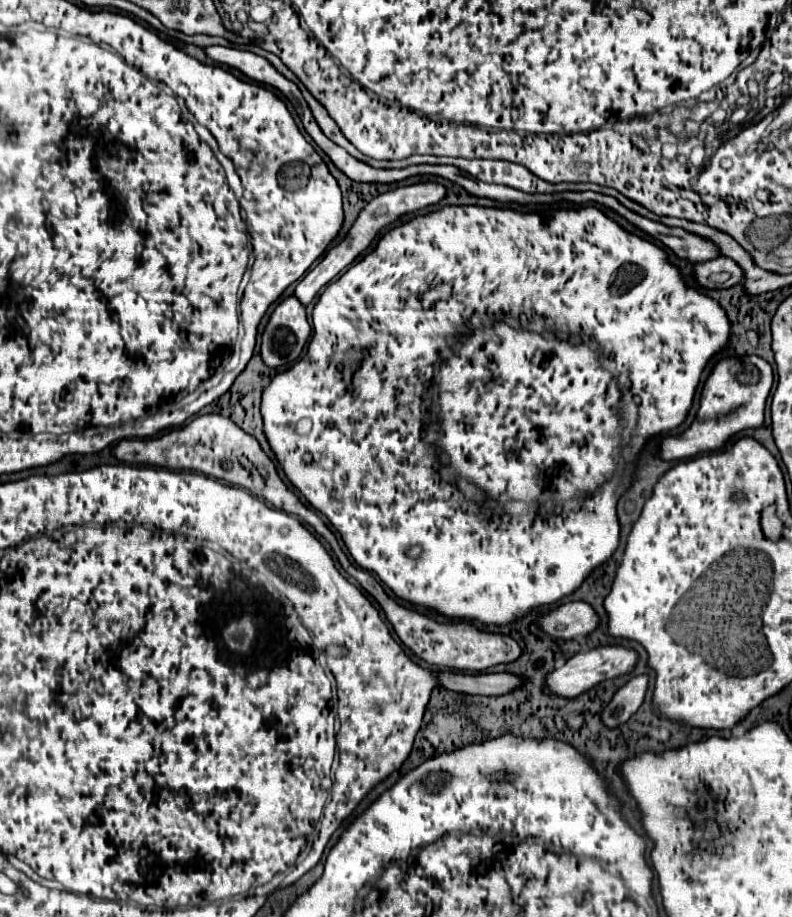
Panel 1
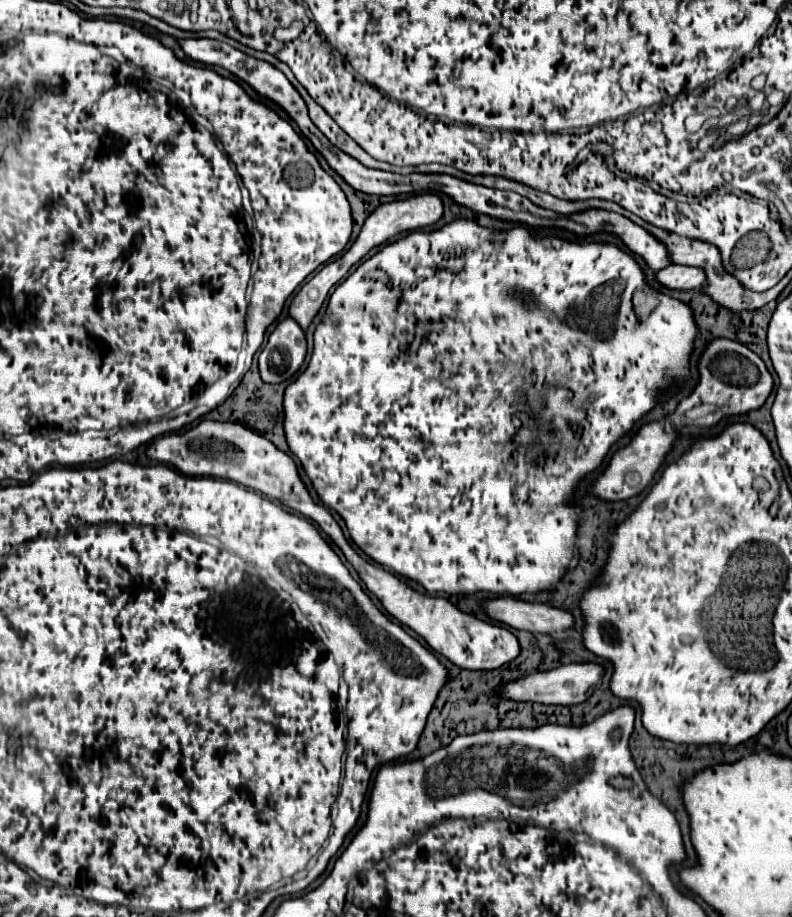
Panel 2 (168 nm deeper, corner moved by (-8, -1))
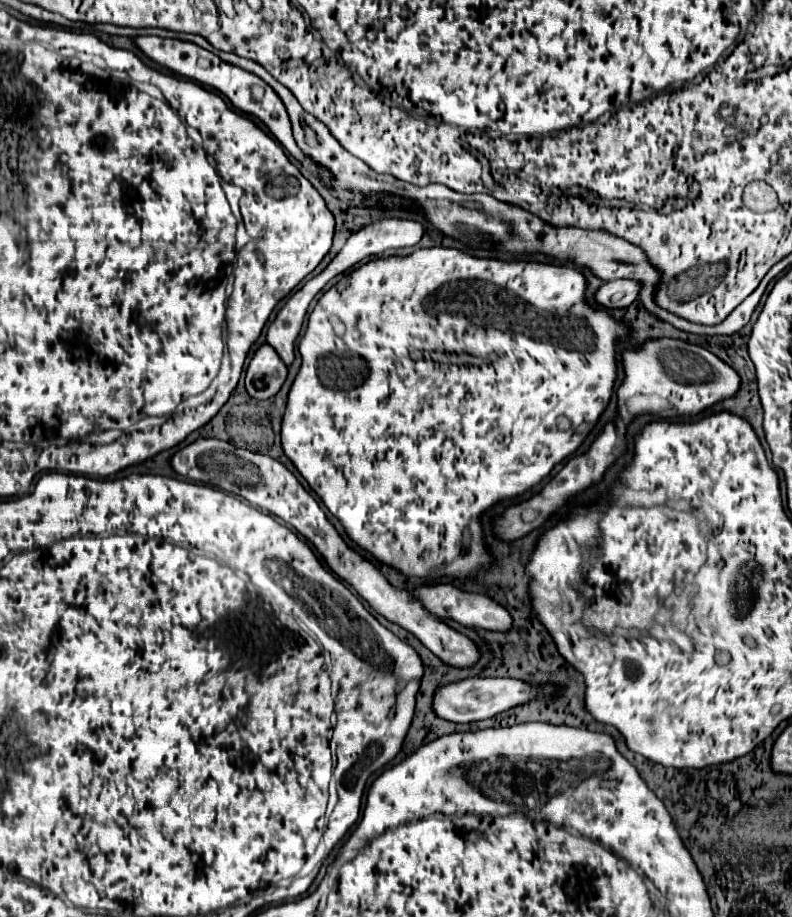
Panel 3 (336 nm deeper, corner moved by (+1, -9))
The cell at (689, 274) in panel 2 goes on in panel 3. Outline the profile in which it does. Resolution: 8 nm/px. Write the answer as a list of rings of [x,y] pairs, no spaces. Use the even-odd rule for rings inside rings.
[[[618,279],[618,281],[610,281],[604,287],[600,287],[594,293],[594,303],[608,307],[608,309],[620,309],[620,307],[628,307],[630,303],[636,303],[642,291],[642,283],[638,281],[630,281],[630,279]]]

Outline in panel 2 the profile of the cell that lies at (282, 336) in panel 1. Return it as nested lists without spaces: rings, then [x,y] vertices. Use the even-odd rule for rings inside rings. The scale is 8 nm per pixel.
[[[291,317],[283,319],[269,335],[265,349],[259,355],[261,379],[271,385],[291,379],[299,371],[305,351],[307,341],[301,327]]]

